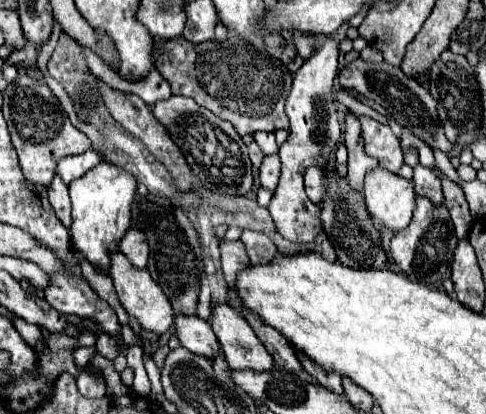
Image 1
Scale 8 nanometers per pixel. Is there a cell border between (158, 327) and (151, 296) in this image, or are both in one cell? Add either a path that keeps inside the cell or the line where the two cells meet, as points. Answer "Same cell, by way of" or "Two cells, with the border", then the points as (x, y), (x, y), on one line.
Same cell, by way of (153, 313)

